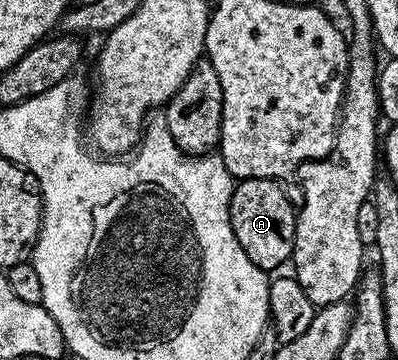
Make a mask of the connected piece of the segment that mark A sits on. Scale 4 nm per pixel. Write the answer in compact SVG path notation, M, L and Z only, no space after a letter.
M244 178L235 185L230 201L230 223L236 240L240 240L240 248L244 248L252 264L267 272L274 272L285 262L287 265L294 253L298 215L295 203L294 206L290 203L282 186L281 181L273 178Z

